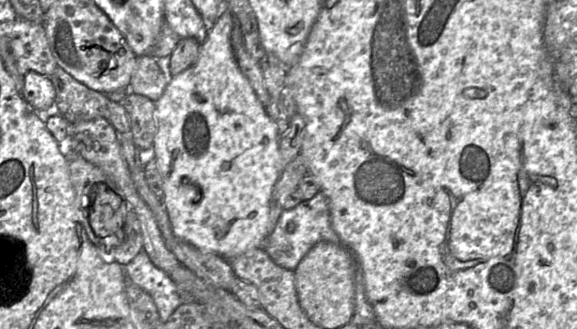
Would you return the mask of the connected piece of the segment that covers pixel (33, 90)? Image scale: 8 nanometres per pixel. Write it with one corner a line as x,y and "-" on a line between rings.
28,71
24,75
21,96
36,112
52,112
56,109
56,90
51,79
35,71

